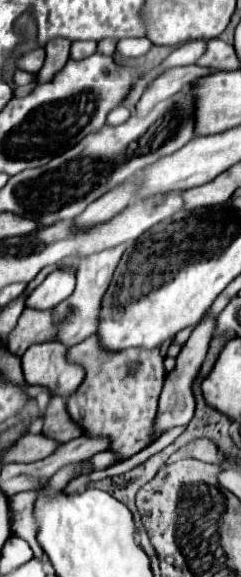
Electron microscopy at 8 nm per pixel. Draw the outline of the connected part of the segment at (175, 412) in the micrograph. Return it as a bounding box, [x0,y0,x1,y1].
[155,311,217,437]

